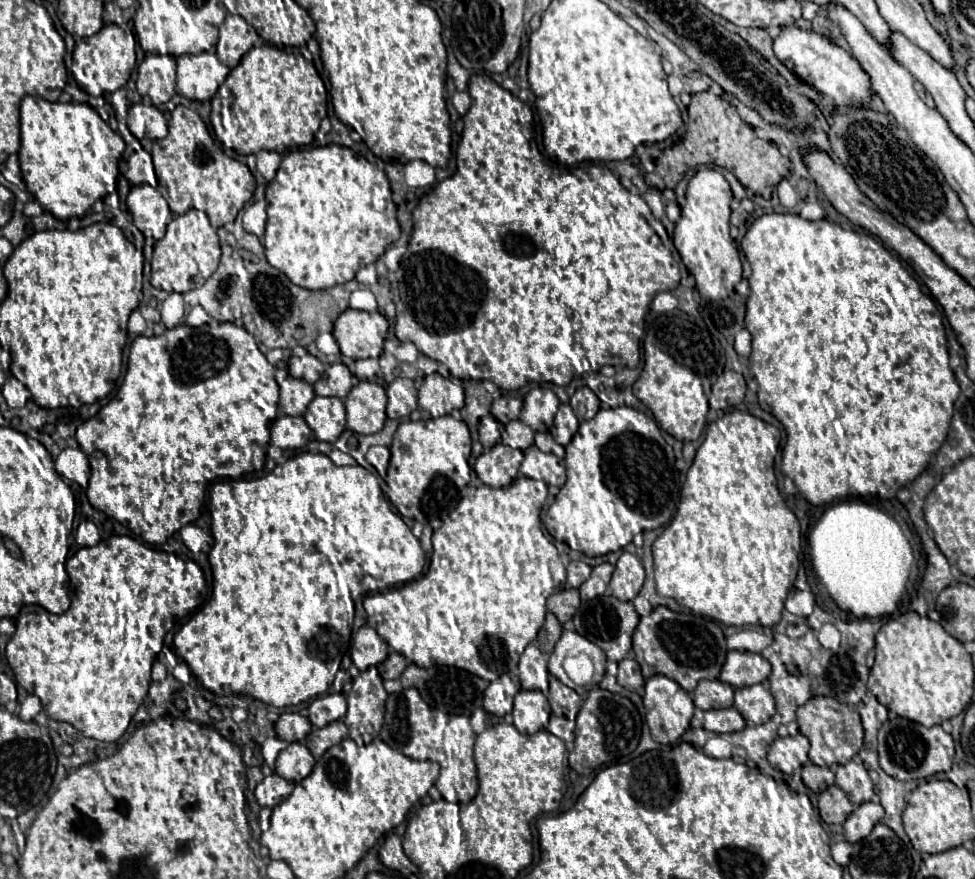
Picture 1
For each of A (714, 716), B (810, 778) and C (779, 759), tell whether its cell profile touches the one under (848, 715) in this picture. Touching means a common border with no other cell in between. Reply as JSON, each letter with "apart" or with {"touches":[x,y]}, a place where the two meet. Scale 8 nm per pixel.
{"A":"apart","B":{"touches":[820,765]},"C":{"touches":[809,744]}}

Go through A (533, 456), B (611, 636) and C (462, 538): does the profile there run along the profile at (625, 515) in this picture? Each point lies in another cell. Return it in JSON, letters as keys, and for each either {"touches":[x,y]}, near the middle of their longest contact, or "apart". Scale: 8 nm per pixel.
{"A":{"touches":[565,474]},"B":"apart","C":{"touches":[549,534]}}

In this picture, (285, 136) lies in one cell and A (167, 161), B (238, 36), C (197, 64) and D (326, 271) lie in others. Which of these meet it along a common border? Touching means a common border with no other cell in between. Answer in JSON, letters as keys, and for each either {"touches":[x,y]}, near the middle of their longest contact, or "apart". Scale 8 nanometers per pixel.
{"A":{"touches":[214,136]},"B":{"touches":[243,55]},"C":{"touches":[220,86]},"D":{"touches":[293,148]}}

